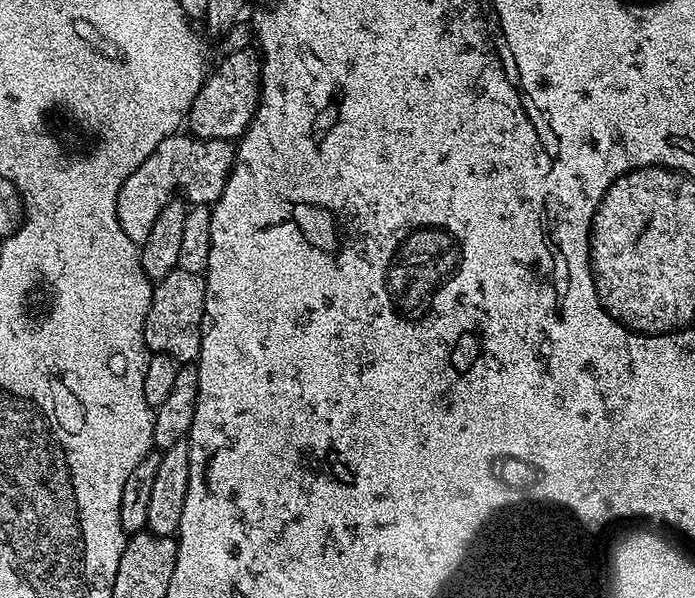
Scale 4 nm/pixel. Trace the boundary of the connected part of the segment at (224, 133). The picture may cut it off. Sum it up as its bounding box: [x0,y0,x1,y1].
[186,50,261,141]

